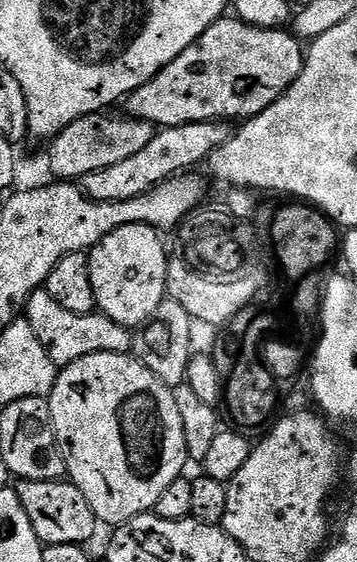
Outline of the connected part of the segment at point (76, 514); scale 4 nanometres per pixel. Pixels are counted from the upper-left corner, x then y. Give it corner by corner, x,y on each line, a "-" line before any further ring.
69,479
61,480
18,480
16,491
20,503
28,513
28,522
32,522
32,530
36,530
36,538
43,545
48,544
80,544
89,545
94,531
100,528
100,522
94,516
92,506
88,506
88,498
80,494
76,485

